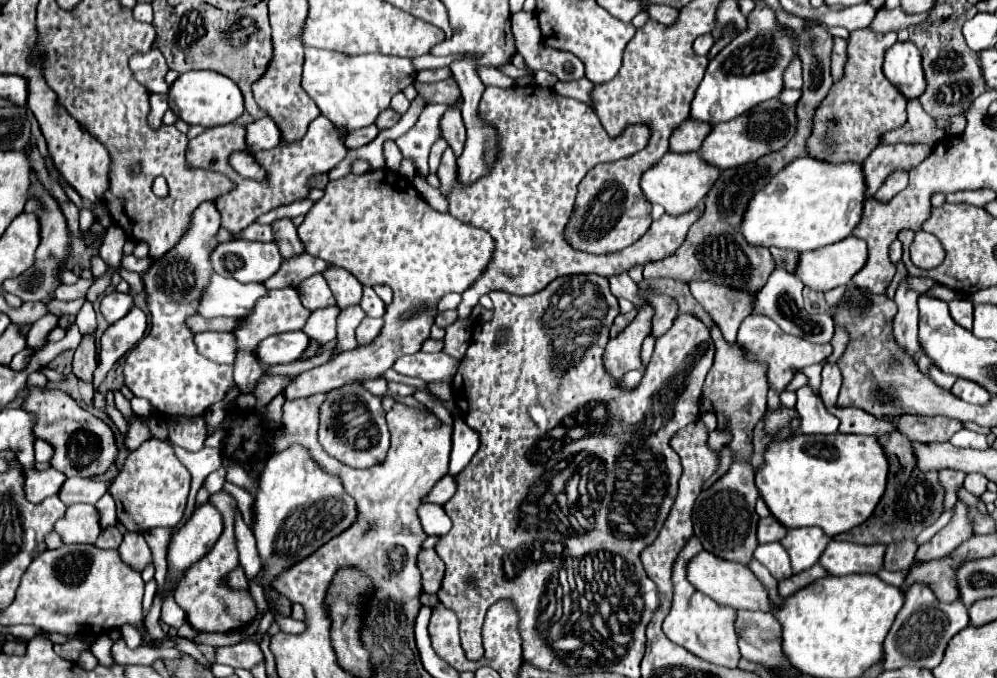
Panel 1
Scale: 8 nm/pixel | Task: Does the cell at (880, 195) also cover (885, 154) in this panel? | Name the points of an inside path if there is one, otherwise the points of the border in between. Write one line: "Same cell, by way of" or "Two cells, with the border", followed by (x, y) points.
Two cells, with the border (873, 198), (874, 193), (883, 186), (890, 173), (897, 170), (909, 172)

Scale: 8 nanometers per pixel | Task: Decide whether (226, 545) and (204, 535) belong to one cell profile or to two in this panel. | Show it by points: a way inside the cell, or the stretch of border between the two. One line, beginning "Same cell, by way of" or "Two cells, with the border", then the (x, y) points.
Two cells, with the border (174, 588), (178, 586), (181, 576), (212, 549), (223, 533), (223, 515), (219, 508), (210, 501)

